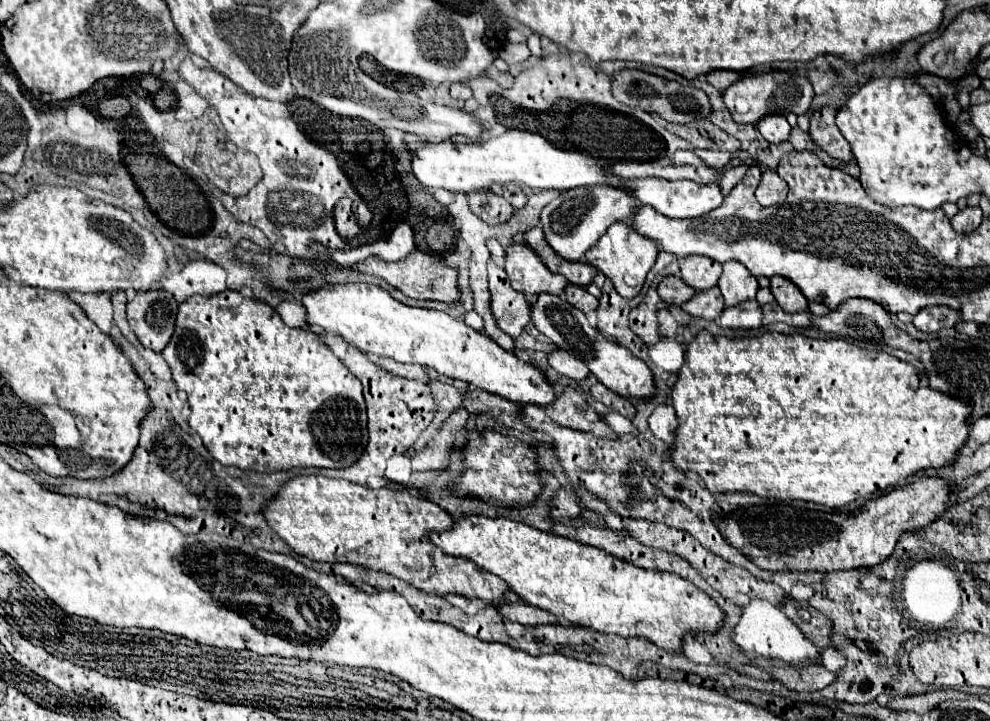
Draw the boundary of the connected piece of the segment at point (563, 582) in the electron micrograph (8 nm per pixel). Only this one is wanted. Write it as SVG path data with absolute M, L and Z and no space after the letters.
M464 515L454 521L452 529L434 531L426 535L426 539L430 539L432 545L440 547L448 555L470 559L480 569L498 575L524 603L544 609L556 617L564 617L570 623L588 627L592 631L616 633L622 637L646 637L662 649L678 651L686 635L694 631L716 631L724 619L722 609L708 595L702 595L702 591L696 589L690 581L674 573L638 569L602 549L594 549L580 541L544 533L506 517L492 519L482 515Z

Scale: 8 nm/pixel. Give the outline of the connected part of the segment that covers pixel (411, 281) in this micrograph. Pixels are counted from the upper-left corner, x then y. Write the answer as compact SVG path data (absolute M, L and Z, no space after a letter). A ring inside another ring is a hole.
M414 251L412 255L408 255L406 259L400 259L396 263L386 263L378 257L368 257L366 261L358 263L358 271L364 275L374 275L374 277L386 279L390 285L394 285L396 289L400 289L402 293L406 293L408 297L414 297L414 299L438 299L438 301L446 301L446 303L458 299L456 269L444 267L438 263L436 257L420 253L420 251Z

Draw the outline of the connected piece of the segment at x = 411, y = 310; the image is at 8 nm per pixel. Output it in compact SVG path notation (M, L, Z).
M364 281L326 283L324 287L306 291L302 305L308 325L334 331L364 353L390 357L400 363L426 365L444 377L460 379L514 403L548 405L554 401L546 375L538 367L504 351L490 337L468 327L464 321L442 311L404 305L378 285Z

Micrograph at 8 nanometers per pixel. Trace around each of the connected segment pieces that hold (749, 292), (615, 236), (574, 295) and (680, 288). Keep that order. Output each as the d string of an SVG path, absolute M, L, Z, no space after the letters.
M726 261L718 287L724 295L726 307L732 307L736 303L754 299L754 295L758 291L758 281L754 275L750 275L750 271L742 263Z
M618 221L618 223L612 223L606 229L606 233L598 239L598 243L586 251L586 263L602 271L614 283L616 291L628 299L640 293L646 273L656 261L656 255L658 255L658 243L654 243L652 239L646 239L644 235L634 233L628 223Z
M568 283L568 285L566 285L564 295L566 295L566 299L568 299L576 309L580 309L582 313L596 311L596 307L598 307L598 299L592 297L584 287L574 287L574 283Z
M668 275L660 281L658 285L658 295L664 303L670 303L670 305L682 305L684 301L688 301L692 295L694 295L694 287L686 285L682 279L674 277L674 275Z

